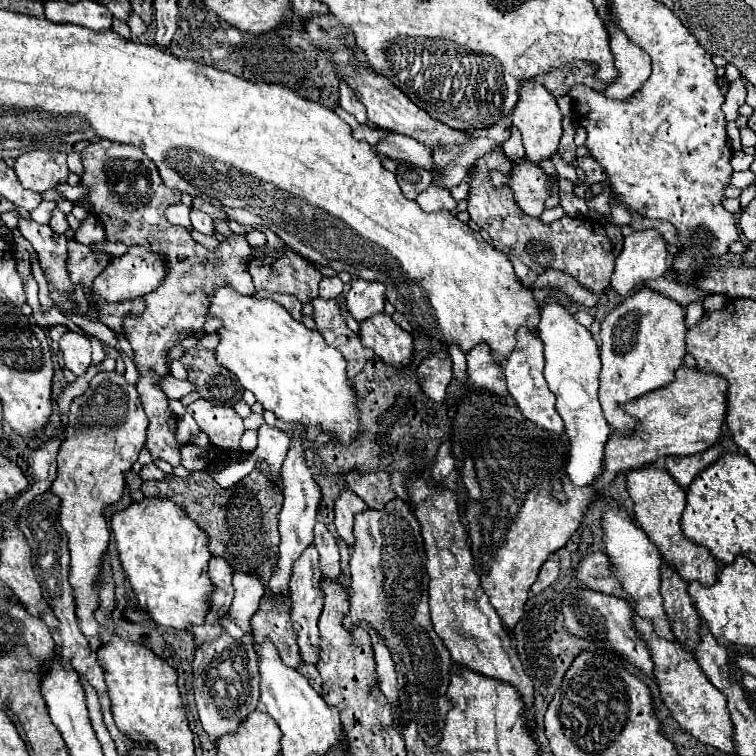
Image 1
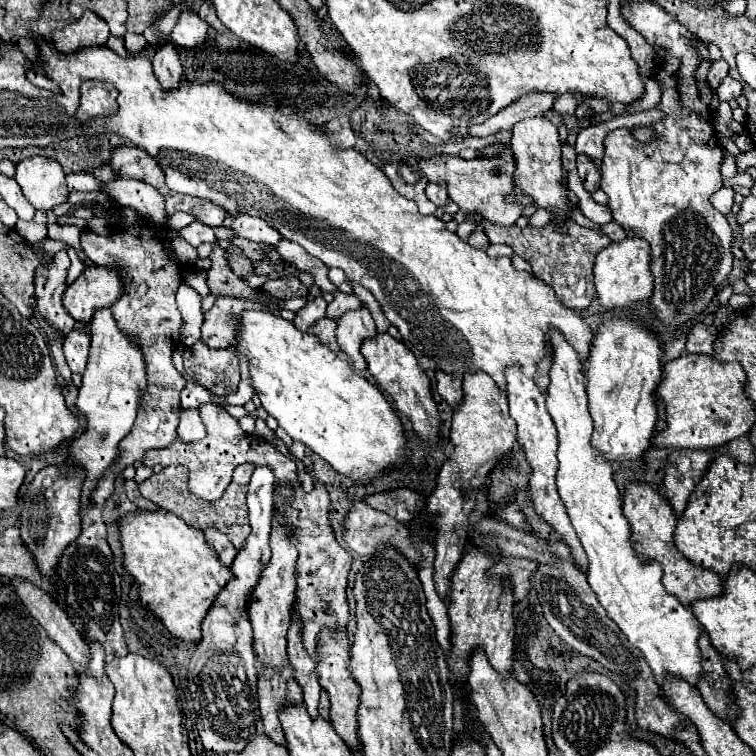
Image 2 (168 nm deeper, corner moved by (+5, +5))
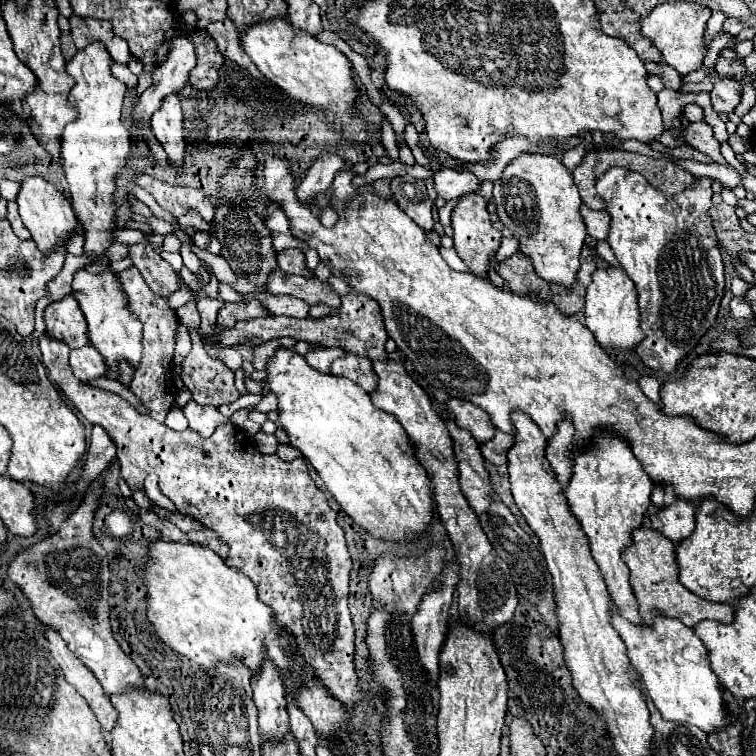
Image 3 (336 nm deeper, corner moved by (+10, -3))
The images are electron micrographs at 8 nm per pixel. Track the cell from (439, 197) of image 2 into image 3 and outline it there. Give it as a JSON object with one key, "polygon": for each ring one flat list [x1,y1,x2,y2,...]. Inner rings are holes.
{"polygon":[[441,168,433,180,435,180,435,192,443,200,455,200,479,188,479,180,473,174,457,172,451,168]]}

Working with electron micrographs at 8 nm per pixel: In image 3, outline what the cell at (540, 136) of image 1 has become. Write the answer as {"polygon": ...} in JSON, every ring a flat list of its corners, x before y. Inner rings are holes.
{"polygon":[[523,152,513,162,509,162,503,170,503,176,495,182,493,202,497,204,497,214,501,222,513,232,513,238,519,240,519,252,529,256,535,272,549,282,559,282,571,286,575,282,575,274,579,270,579,252,585,242,587,230,583,218,579,214,581,198,573,184,571,172,563,166,563,162,555,154,541,152]]}

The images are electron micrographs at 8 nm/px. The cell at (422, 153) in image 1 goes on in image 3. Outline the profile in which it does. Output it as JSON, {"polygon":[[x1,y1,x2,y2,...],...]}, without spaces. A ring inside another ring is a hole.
{"polygon":[[471,192,469,196,461,196,457,206,451,214,451,226,453,226,453,242,459,258,469,266,469,272,473,274,485,274,489,270,489,262,495,256,499,244,501,244,501,232,493,226,487,210,489,200,481,196,479,192]]}

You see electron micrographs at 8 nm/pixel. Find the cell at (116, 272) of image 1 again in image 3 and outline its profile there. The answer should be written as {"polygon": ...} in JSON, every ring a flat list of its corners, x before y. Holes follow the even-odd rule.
{"polygon":[[73,294,49,304,45,308,45,322,47,334,65,340,71,348,81,348,89,344,85,332,85,316,79,310,77,298]]}

